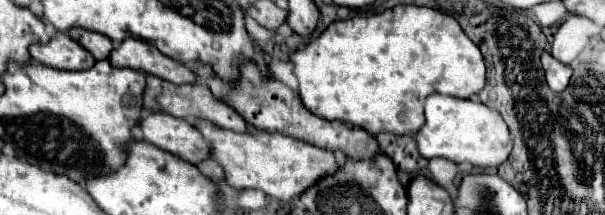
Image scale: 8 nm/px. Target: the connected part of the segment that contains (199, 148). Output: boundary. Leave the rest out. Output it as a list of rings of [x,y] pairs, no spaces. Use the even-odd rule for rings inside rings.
[[[149,113],[139,125],[145,141],[185,159],[187,163],[199,165],[209,159],[209,143],[205,143],[205,137],[197,127],[185,119],[177,119],[169,113]]]

